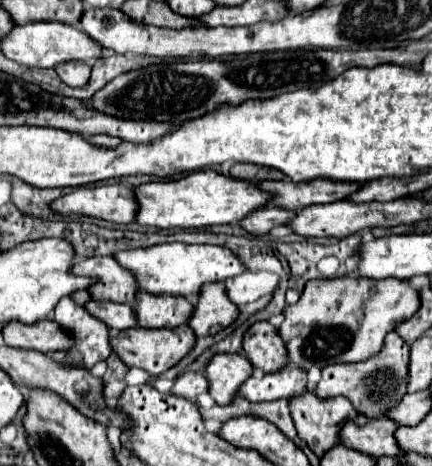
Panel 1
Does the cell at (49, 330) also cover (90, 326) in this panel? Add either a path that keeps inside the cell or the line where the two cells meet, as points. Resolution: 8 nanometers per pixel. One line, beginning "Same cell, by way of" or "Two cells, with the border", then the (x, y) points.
Two cells, with the border (50, 317), (60, 327), (63, 327), (65, 332), (72, 336), (73, 346), (71, 346), (70, 350), (64, 352)

